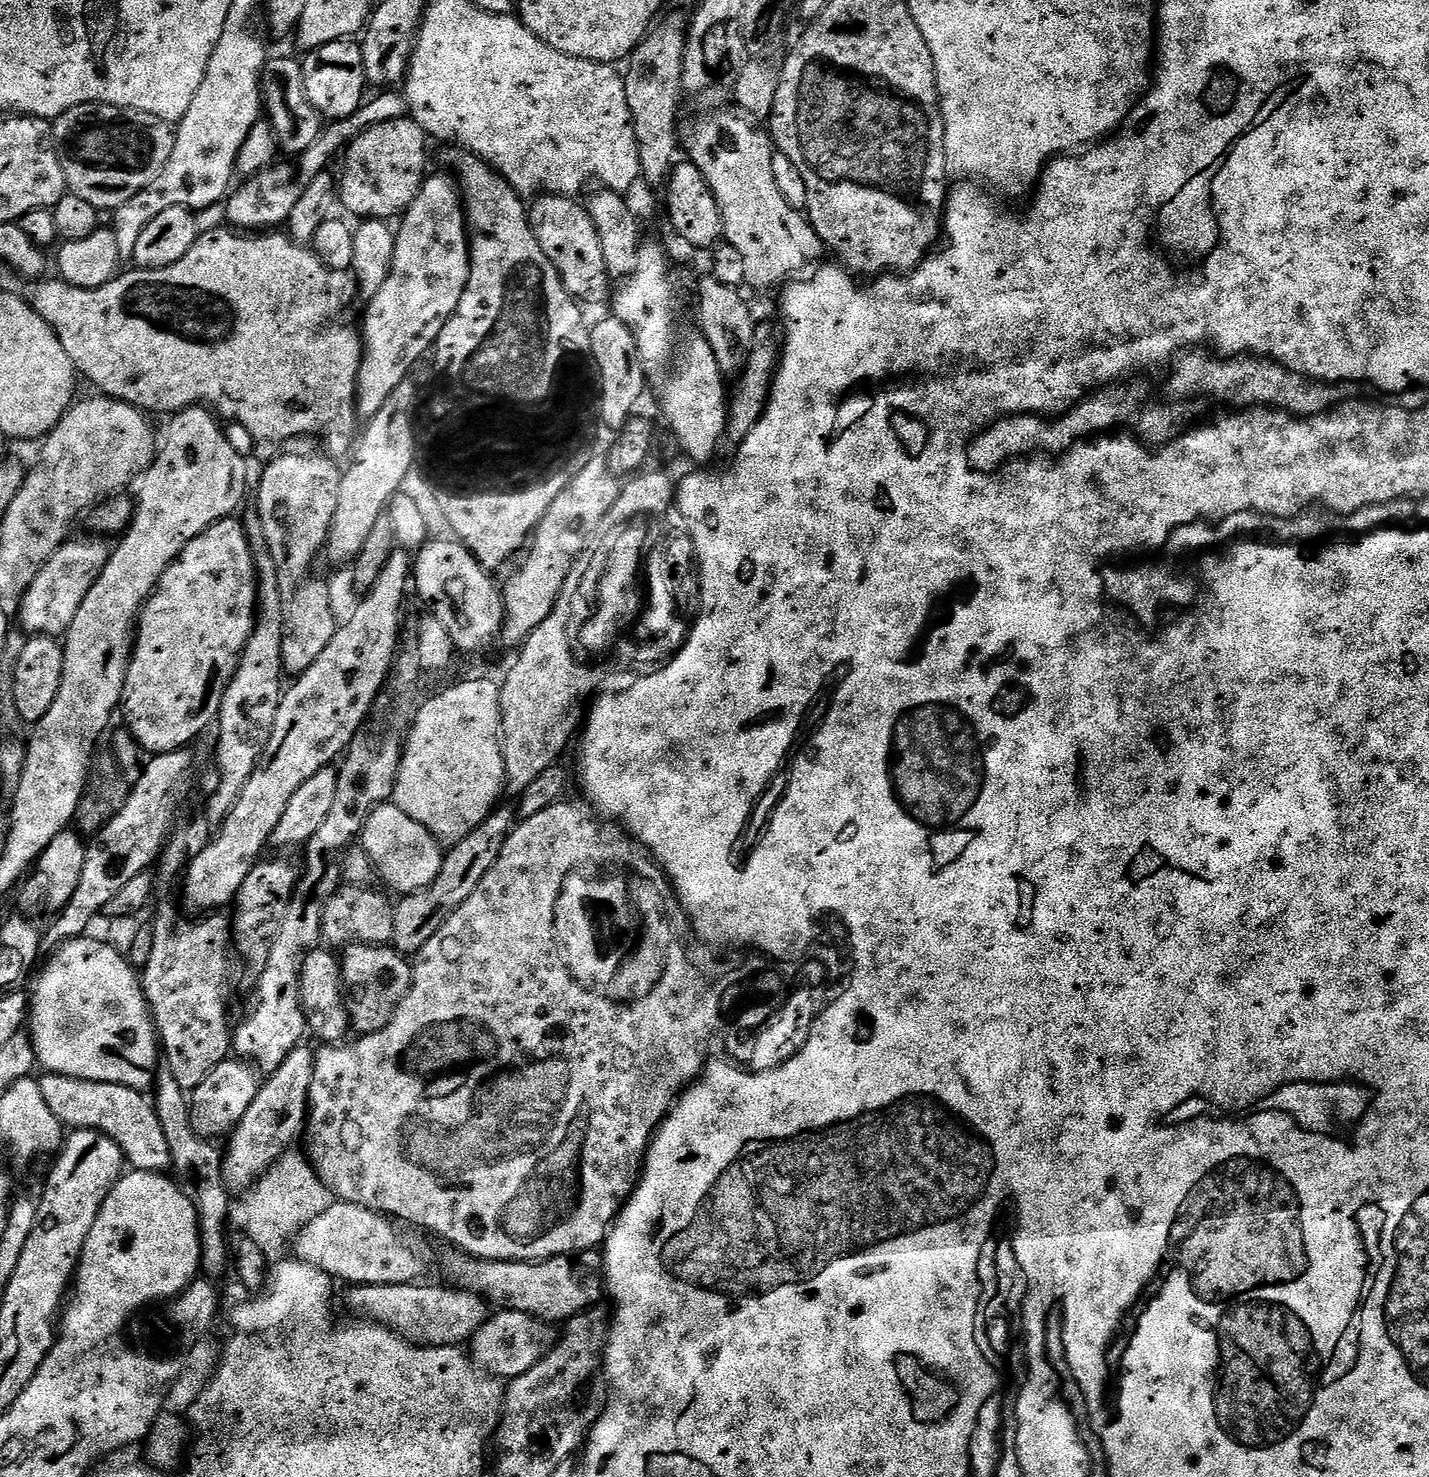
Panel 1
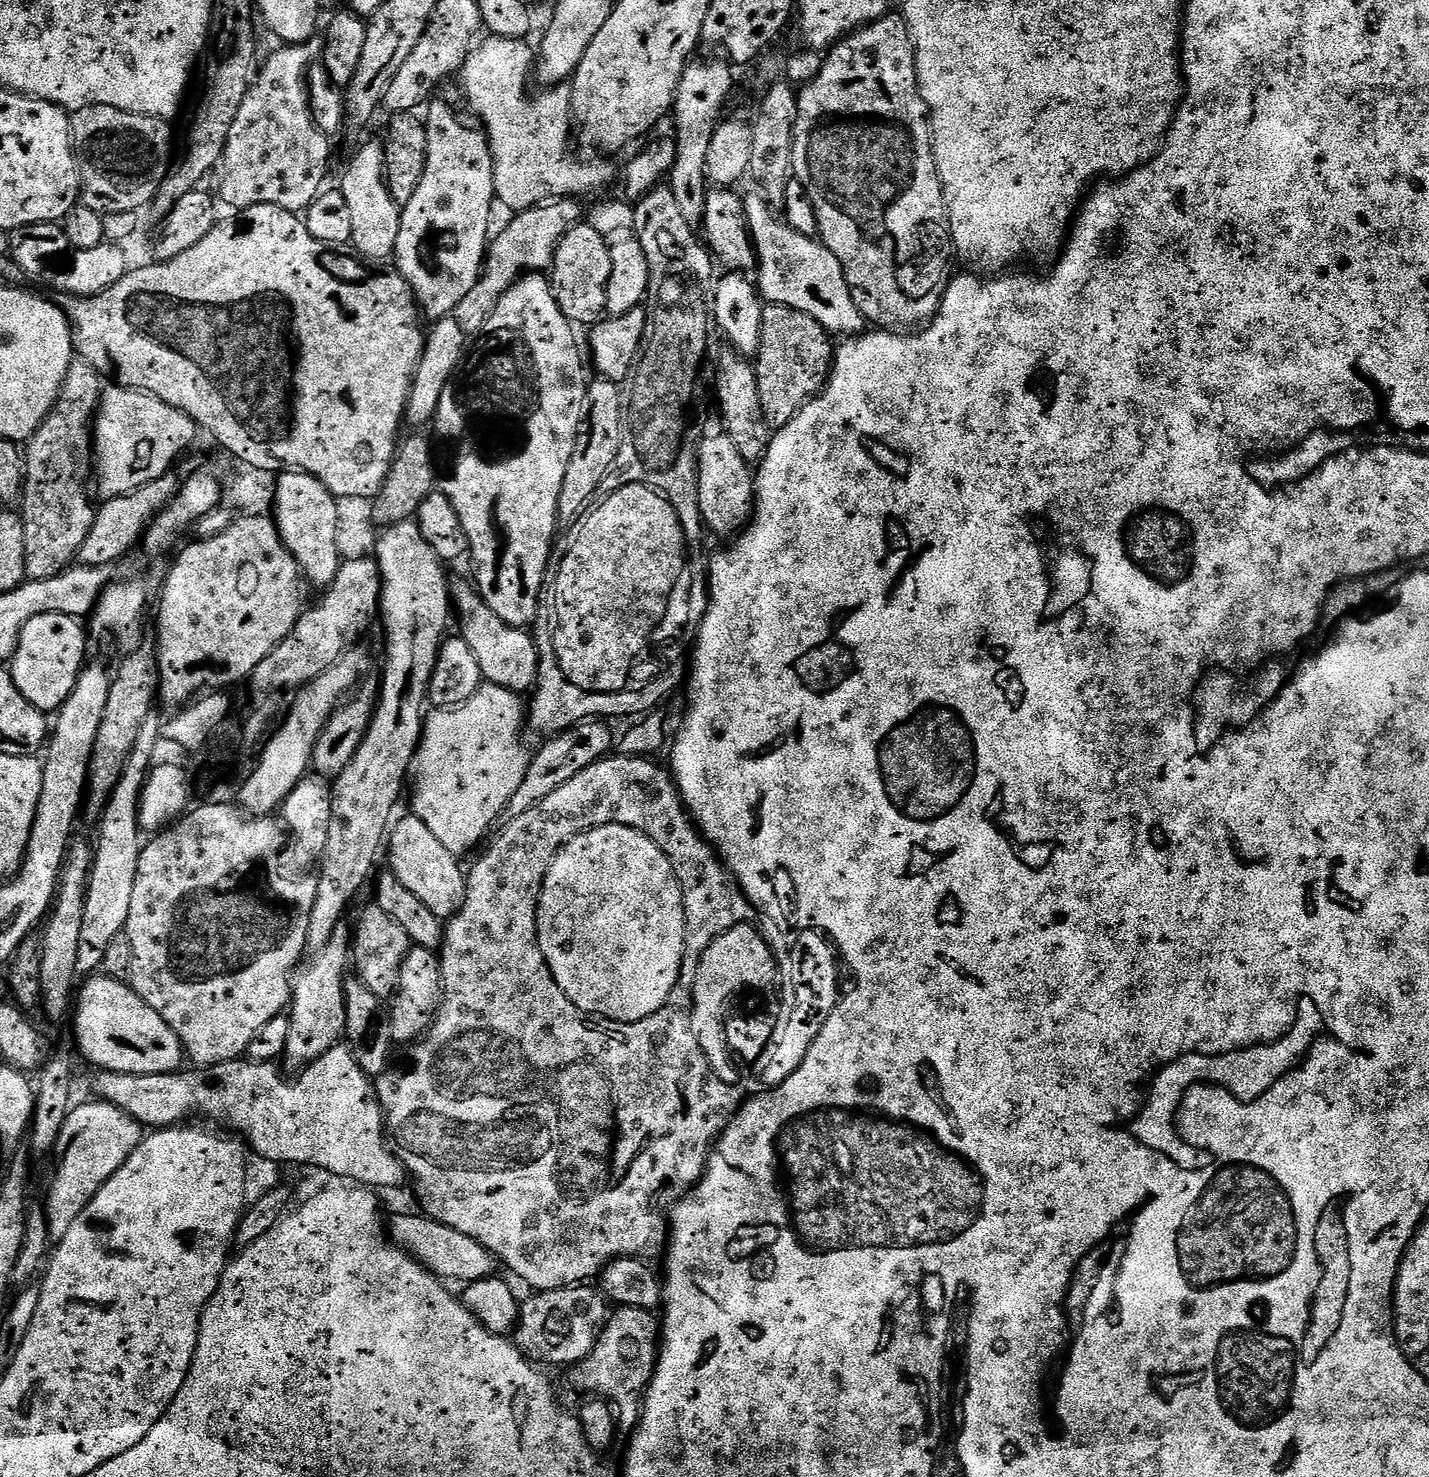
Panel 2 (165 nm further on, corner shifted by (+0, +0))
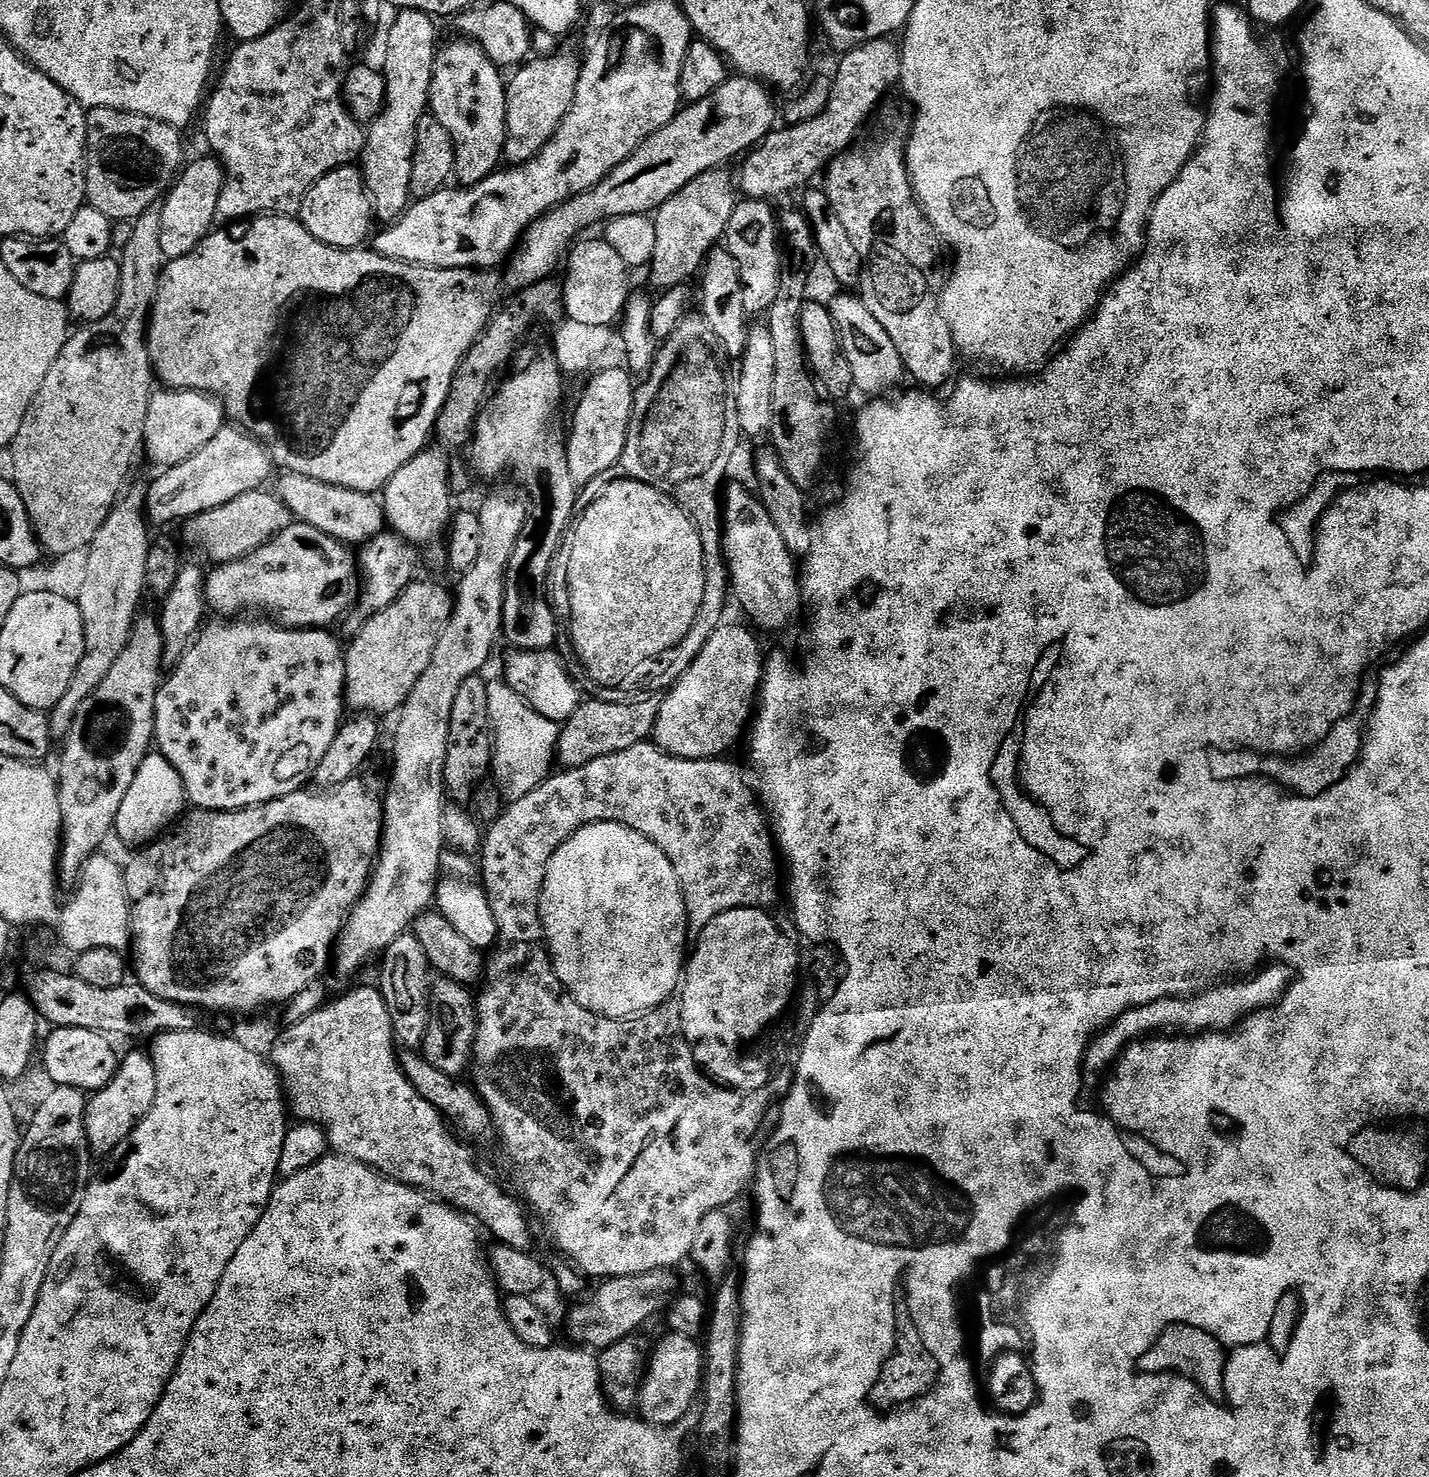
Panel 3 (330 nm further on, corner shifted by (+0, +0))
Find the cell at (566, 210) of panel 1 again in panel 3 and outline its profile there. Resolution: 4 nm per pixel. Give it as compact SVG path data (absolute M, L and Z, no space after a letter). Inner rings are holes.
M603 238L577 243L571 249L567 261L568 277L563 277L564 311L567 319L583 325L609 327L621 319L624 306L630 295L628 276L630 270L622 262L622 254L614 250Z

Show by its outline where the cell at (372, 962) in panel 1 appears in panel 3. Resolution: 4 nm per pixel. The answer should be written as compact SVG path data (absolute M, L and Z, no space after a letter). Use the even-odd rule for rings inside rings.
M437 979L430 988L430 1016L444 1032L430 1030L424 1036L422 1055L434 1067L447 1076L463 1077L472 1063L472 1051L476 1045L476 1000L469 989L453 980Z

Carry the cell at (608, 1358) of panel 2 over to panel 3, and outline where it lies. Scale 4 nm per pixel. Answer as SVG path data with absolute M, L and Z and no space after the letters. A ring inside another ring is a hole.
M669 1331L667 1335L662 1337L651 1349L648 1357L648 1369L645 1370L644 1380L640 1383L640 1403L638 1405L639 1419L659 1428L670 1428L679 1425L681 1423L679 1420L691 1410L692 1403L695 1400L697 1403L702 1392L704 1362L706 1359L705 1349L697 1341L673 1331Z

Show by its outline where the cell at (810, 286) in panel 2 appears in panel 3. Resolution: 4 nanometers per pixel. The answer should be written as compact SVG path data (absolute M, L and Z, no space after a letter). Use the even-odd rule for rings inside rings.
M840 294L844 296L836 296L833 300L829 299L827 301L828 309L830 310L830 314L834 318L834 322L836 323L836 329L838 330L838 334L840 335L840 344L844 347L844 353L846 354L846 358L850 362L850 374L852 375L852 383L854 385L855 391L865 392L868 395L868 398L876 398L881 394L888 394L892 387L895 386L896 383L899 382L900 379L905 379L906 373L904 370L904 359L900 356L900 351L898 350L898 346L894 346L894 342L890 342L890 334L886 334L886 330L882 330L882 326L878 323L878 318L874 318L874 314L870 314L870 310L864 304L864 301L860 299L859 295L856 294Z

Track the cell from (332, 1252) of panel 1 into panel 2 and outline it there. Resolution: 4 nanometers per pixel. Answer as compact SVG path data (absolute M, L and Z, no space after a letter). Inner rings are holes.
M425 1215L391 1217L390 1240L395 1247L419 1260L428 1271L445 1282L461 1280L461 1285L467 1286L475 1280L487 1280L498 1268L496 1257L490 1255L478 1242L474 1242L474 1238L466 1238L466 1234L458 1234L458 1230L439 1224L437 1220L431 1220Z

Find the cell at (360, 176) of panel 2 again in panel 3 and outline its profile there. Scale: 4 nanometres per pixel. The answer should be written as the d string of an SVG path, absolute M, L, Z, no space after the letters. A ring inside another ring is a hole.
M400 10L395 16L396 21L389 26L388 37L384 40L384 109L373 124L367 125L364 151L358 161L358 167L364 174L364 184L372 197L375 219L383 222L399 220L410 207L410 170L414 162L418 122L422 122L430 108L438 51L437 21L433 17L418 10Z

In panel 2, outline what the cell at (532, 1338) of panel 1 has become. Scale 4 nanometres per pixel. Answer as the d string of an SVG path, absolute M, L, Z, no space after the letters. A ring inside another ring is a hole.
M573 1286L549 1292L536 1292L520 1306L514 1343L518 1351L533 1364L568 1364L575 1366L594 1350L596 1339L608 1323L610 1304L595 1287Z

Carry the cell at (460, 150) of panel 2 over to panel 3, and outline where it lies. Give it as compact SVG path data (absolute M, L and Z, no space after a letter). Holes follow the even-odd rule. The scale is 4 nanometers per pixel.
M456 38L453 44L448 44L436 53L434 78L432 79L432 95L430 97L430 112L446 126L446 134L454 144L456 151L455 179L461 185L471 186L482 182L486 177L497 171L504 154L504 135L506 134L506 114L508 113L508 89L501 69L484 53L482 46L470 40Z

